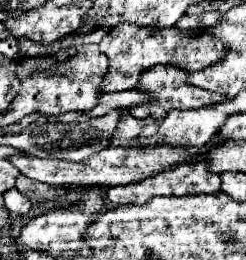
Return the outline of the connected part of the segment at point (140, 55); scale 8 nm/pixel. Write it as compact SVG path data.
M121 23L113 27L101 39L99 47L101 47L101 53L105 53L109 59L109 71L105 75L105 81L101 83L101 89L105 89L105 93L135 89L141 75L149 67L155 67L155 65L177 65L189 71L201 71L221 61L221 57L225 57L227 53L227 47L223 45L219 37L201 29L187 29L187 31L177 31L173 27L145 29L145 27L129 25L129 23Z

